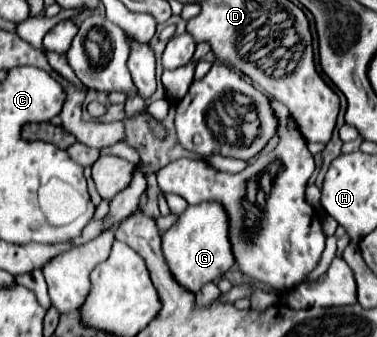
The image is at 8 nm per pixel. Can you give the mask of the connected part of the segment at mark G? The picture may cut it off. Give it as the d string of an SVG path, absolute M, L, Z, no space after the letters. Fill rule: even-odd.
M204 201L200 205L188 205L176 223L162 235L164 257L170 265L172 275L182 287L198 293L202 285L214 281L216 277L222 277L234 265L228 229L228 213L224 213L222 205L216 201Z

